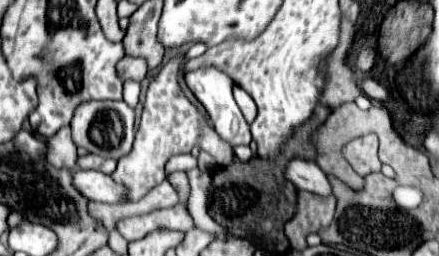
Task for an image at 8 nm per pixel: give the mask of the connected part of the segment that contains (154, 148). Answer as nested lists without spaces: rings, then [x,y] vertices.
[[[177,55],[169,59],[159,69],[159,73],[155,73],[147,91],[141,123],[135,135],[135,145],[129,155],[119,159],[117,169],[111,175],[115,181],[127,185],[131,201],[141,199],[145,193],[149,193],[155,185],[159,185],[165,179],[165,163],[173,155],[191,153],[193,147],[199,147],[201,151],[211,153],[223,167],[227,167],[233,159],[233,147],[215,133],[207,117],[201,115],[199,109],[185,95],[183,91],[183,65],[185,63],[187,63],[185,55]]]

